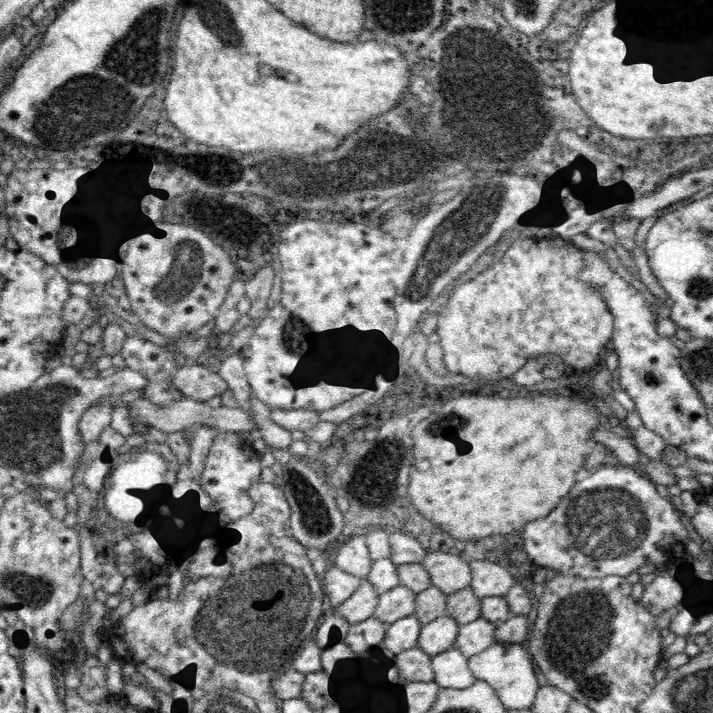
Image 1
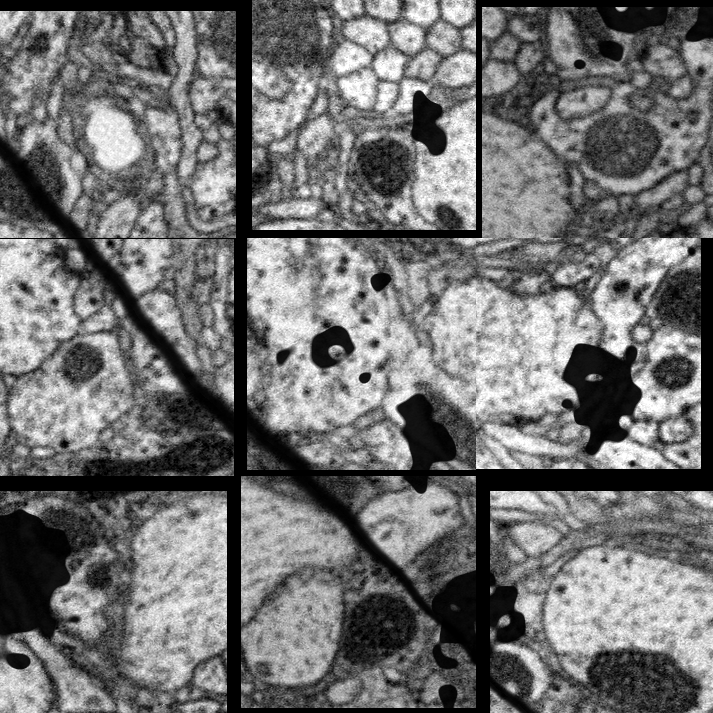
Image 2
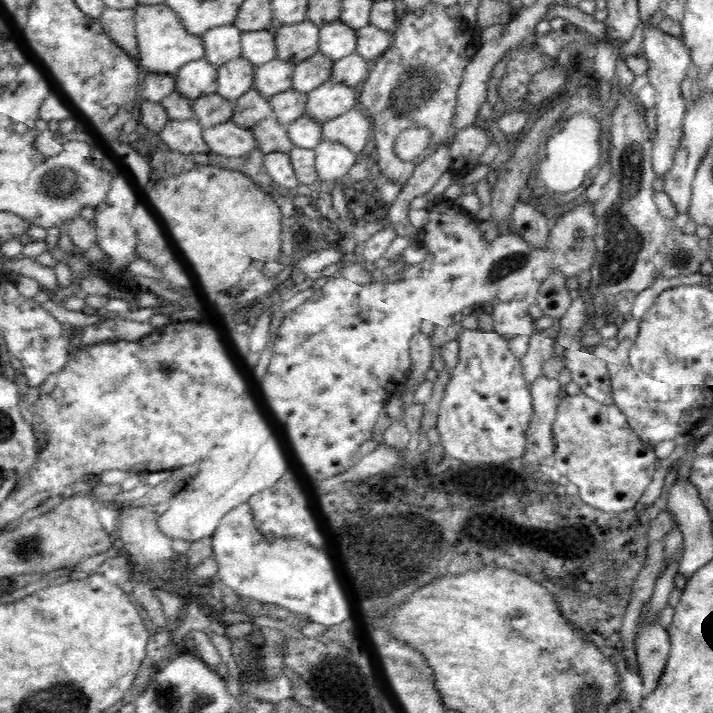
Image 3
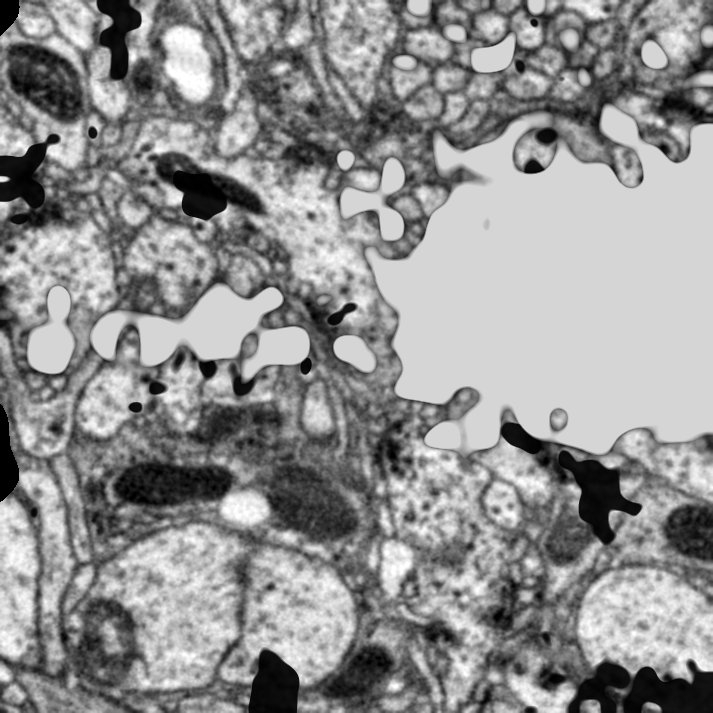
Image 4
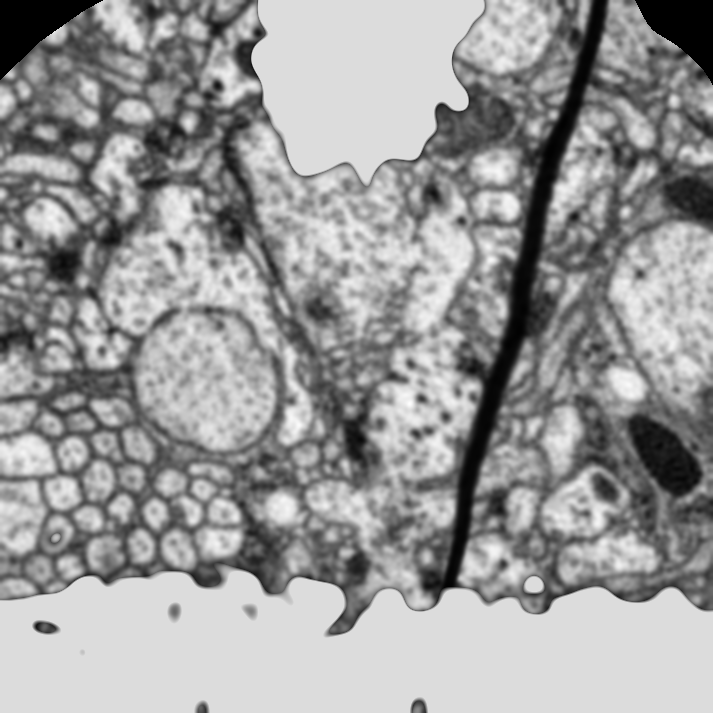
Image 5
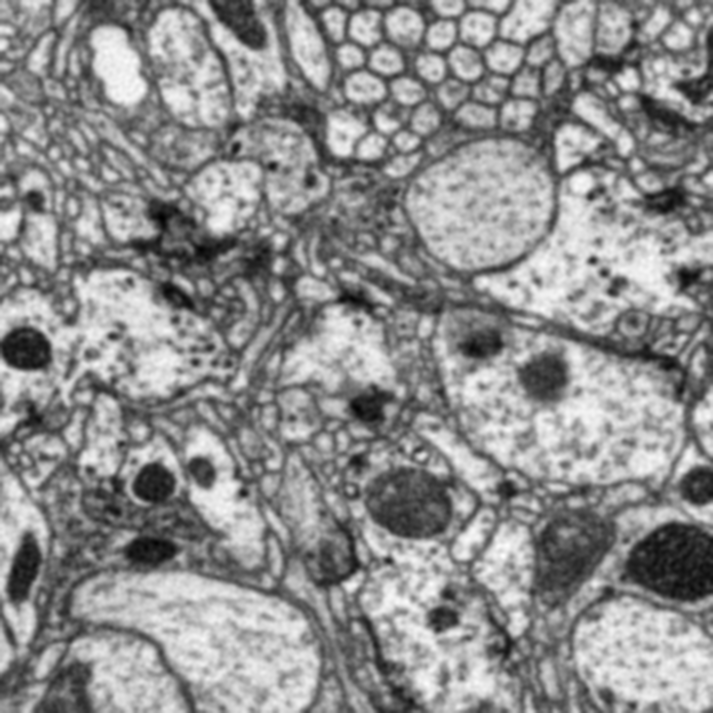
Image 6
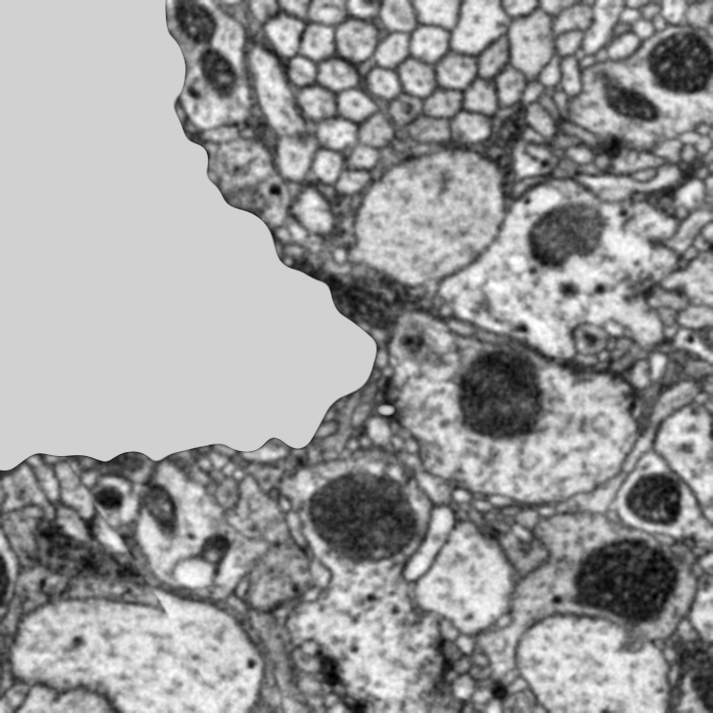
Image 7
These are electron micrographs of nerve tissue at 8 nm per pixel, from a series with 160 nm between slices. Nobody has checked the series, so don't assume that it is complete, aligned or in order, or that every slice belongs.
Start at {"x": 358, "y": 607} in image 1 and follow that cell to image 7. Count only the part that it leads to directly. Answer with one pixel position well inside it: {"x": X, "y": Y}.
{"x": 318, "y": 102}

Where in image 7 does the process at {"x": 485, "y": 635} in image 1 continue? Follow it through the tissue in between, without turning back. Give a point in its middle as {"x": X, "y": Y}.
{"x": 455, "y": 71}

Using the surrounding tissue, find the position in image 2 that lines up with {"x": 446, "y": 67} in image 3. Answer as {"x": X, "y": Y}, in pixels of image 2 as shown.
{"x": 228, "y": 22}

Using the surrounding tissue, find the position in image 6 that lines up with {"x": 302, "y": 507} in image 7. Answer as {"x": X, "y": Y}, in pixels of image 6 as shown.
{"x": 347, "y": 492}

